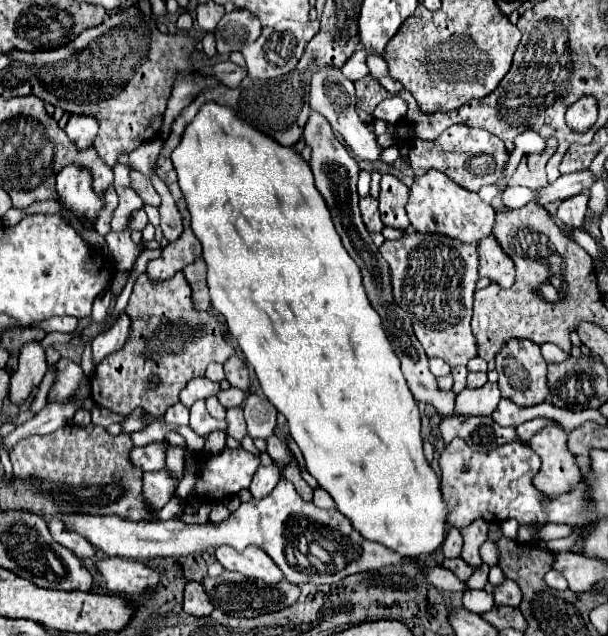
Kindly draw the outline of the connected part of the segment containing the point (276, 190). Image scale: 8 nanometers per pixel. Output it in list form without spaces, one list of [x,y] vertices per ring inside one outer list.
[[[215,101],[203,103],[199,109],[197,117],[185,127],[181,141],[177,149],[171,153],[173,167],[179,177],[179,187],[183,193],[183,199],[187,203],[187,209],[191,213],[191,229],[195,237],[203,245],[203,259],[207,263],[207,285],[209,285],[209,295],[211,295],[211,305],[217,309],[229,327],[229,333],[233,339],[239,343],[241,351],[245,353],[245,359],[249,365],[255,369],[257,379],[261,383],[261,389],[265,397],[281,411],[287,419],[289,433],[293,441],[299,445],[307,471],[317,479],[317,483],[329,491],[333,501],[337,503],[337,509],[351,519],[353,527],[369,541],[377,541],[393,551],[397,551],[405,559],[427,559],[445,539],[445,523],[447,523],[447,507],[443,503],[441,491],[439,491],[439,481],[431,465],[423,457],[423,439],[421,439],[421,417],[417,409],[417,401],[411,395],[407,381],[399,369],[399,359],[393,355],[393,349],[387,341],[387,335],[381,327],[381,317],[377,311],[373,311],[363,283],[361,283],[361,271],[357,263],[349,257],[345,251],[325,199],[321,199],[321,193],[313,185],[313,173],[309,163],[293,149],[293,147],[283,147],[277,141],[269,139],[261,131],[257,131],[253,125],[247,121],[241,121],[231,107],[219,105]]]

